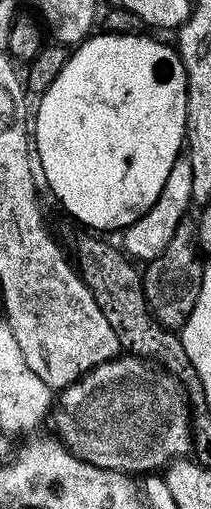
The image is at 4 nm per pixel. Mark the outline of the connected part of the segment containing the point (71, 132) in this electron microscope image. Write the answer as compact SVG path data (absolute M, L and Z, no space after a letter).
M108 33L90 34L89 38L72 48L67 65L63 65L63 73L51 81L51 89L40 96L38 107L35 107L35 122L31 127L31 135L35 140L35 159L39 171L45 174L45 183L53 190L61 207L73 219L78 219L85 227L94 227L94 232L120 232L131 224L159 197L159 189L163 189L163 181L167 181L167 173L171 173L171 165L182 154L185 141L185 122L187 121L187 73L183 69L183 61L179 57L176 46L160 43L146 33L136 35L110 35Z

